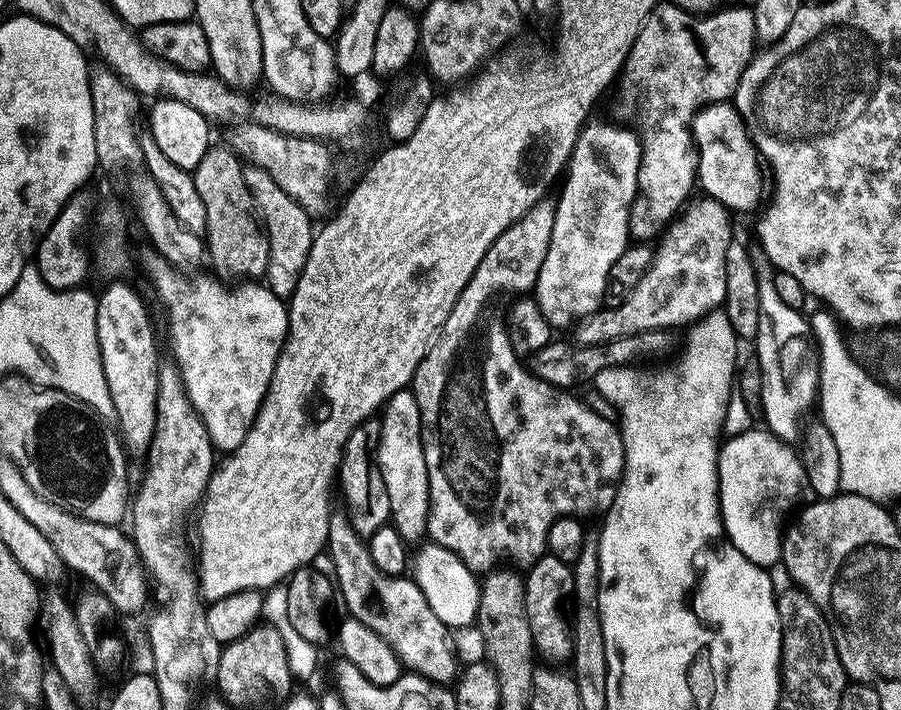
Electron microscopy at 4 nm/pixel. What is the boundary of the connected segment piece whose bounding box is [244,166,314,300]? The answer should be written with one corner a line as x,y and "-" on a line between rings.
247,167
244,177
246,178
246,186
251,191
253,203
258,209
270,246
267,270
264,275
266,286
276,297
283,300
291,299
294,290
297,289
298,278
301,277
306,258
309,257
314,235
312,219
296,200
285,194
276,185
276,182
270,178
270,174
264,169

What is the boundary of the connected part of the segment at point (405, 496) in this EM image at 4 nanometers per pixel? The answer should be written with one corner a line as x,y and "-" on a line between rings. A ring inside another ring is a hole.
411,387
395,392
379,413
380,440
376,443
376,461
390,497
391,523
406,542
413,542
428,531
428,471
420,433
420,411

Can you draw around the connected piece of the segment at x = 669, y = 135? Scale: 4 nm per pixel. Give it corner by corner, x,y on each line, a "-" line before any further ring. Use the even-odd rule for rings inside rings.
671,2
657,3
656,7
649,12
644,23
640,26
640,33
634,38
632,49
624,60
622,71
618,77
618,88
620,84
620,112
626,119
636,119
635,131
640,138
640,169
638,170
638,186
636,196
632,200
632,207
628,209
628,234
636,242
652,242
664,232
666,225
688,204
693,195
692,187
697,187
697,172
699,170
700,154
696,149
695,138
692,135
692,124
696,113
705,105
718,103
720,101
731,101
736,94
736,87
740,81
740,75
744,73
744,67
754,55
752,44
757,41
756,31
753,28
753,18
751,7
745,8
724,8
707,15
692,16
684,12
681,8
676,8

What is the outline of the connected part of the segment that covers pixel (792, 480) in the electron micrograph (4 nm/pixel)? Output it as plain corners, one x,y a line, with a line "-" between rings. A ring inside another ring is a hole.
767,430
756,431
729,436
721,443
720,461
716,464
720,483
720,517
729,542
759,568
770,569
781,561
782,529
786,524
784,515
797,507
796,499
800,491
805,491
806,481
801,457
789,441

